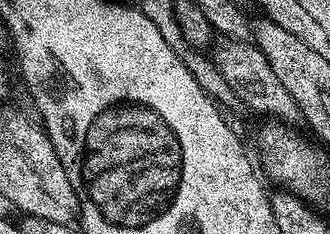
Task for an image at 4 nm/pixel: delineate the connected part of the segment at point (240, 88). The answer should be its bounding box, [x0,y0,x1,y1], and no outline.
[212,39,302,127]

